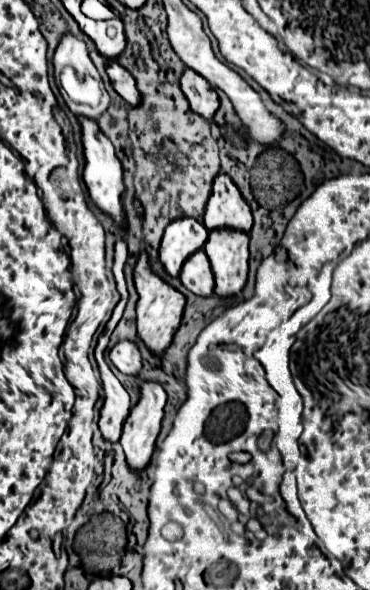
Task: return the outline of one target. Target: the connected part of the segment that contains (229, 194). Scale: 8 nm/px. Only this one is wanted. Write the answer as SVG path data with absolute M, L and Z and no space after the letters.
M220 172L212 182L212 192L204 210L204 224L208 230L230 226L250 232L252 228L250 206L246 204L230 176L224 172Z

